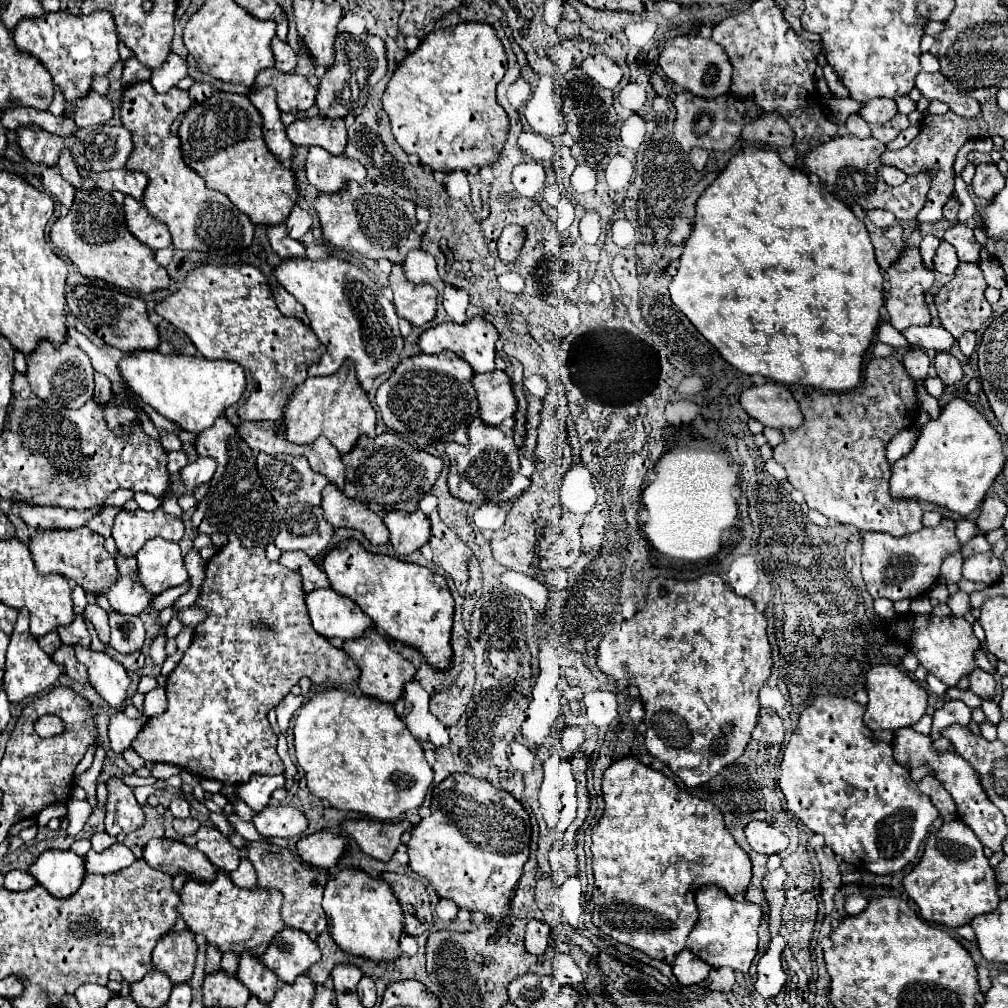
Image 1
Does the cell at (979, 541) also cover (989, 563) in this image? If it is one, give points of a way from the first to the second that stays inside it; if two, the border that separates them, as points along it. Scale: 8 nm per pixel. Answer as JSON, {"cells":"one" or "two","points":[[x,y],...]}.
{"cells":"two","points":[[964,557],[968,558],[969,556],[974,556],[980,553],[991,551]]}

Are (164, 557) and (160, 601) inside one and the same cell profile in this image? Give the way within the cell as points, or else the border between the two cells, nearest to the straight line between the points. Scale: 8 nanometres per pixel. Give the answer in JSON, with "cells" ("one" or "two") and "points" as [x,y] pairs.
{"cells":"two","points":[[153,596],[156,596],[157,594],[160,594],[161,592],[168,590],[169,588],[180,586],[181,584],[184,584],[185,582],[189,581]]}

